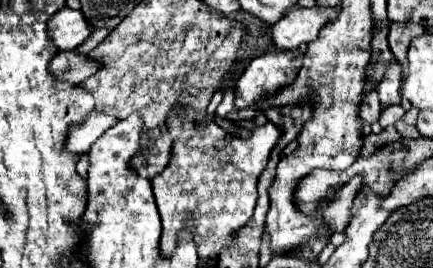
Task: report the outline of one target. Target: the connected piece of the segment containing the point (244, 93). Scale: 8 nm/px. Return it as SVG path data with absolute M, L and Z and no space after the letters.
M294 48L268 52L250 60L234 90L236 108L248 108L264 94L274 92L278 86L282 88L290 84L300 70L302 58L304 54L298 48Z

